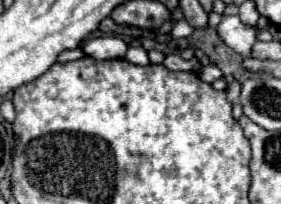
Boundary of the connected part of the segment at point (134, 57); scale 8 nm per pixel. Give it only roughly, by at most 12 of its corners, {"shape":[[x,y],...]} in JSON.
{"shape":[[129,48],[125,58],[131,64],[149,64],[145,48]]}

